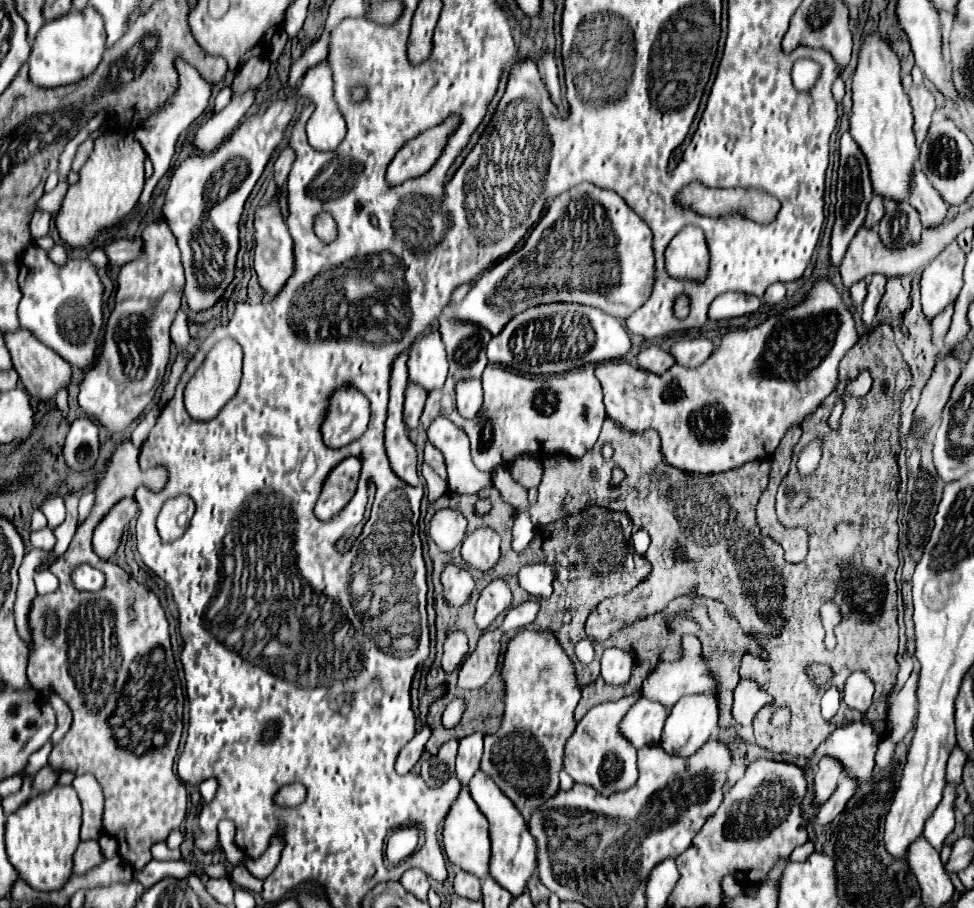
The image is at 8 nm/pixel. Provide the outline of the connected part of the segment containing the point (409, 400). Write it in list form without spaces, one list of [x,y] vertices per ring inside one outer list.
[[[408,384],[406,402],[404,402],[404,424],[406,424],[408,430],[418,428],[420,416],[422,416],[424,404],[426,404],[426,396],[428,396],[428,392],[424,388]]]

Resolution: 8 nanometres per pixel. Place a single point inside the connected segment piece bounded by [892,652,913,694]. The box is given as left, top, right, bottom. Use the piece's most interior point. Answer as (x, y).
(905, 663)

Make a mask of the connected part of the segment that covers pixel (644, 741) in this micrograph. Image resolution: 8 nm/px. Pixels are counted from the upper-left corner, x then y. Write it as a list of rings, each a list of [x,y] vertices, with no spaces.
[[[640,696],[624,714],[618,728],[620,728],[620,734],[630,744],[634,744],[634,748],[652,746],[652,744],[658,744],[660,740],[666,716],[668,716],[668,710],[662,708],[662,704],[658,702],[644,704],[644,696]]]

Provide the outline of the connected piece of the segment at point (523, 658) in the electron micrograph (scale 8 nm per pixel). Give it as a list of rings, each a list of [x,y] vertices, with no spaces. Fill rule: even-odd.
[[[520,632],[508,644],[502,666],[502,678],[506,682],[504,720],[494,736],[484,738],[480,770],[486,772],[500,790],[514,800],[526,820],[530,820],[530,812],[540,808],[540,804],[558,790],[562,748],[576,728],[574,708],[580,700],[580,688],[574,678],[574,664],[550,632]]]

